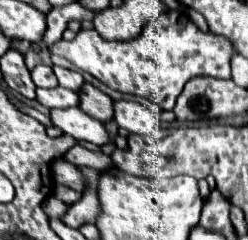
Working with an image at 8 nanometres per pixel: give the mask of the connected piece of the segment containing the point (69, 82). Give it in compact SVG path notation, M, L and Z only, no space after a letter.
M52 66L52 70L54 70L54 74L56 74L56 78L58 78L58 84L60 84L62 88L70 88L70 90L78 92L80 86L84 84L82 74L78 74L78 72L74 72L74 70L66 70L66 68L60 68L60 66Z

